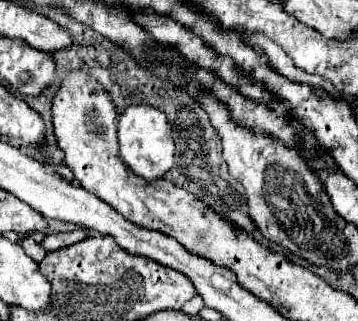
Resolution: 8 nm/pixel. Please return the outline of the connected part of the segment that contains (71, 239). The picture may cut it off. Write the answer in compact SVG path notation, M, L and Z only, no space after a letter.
M75 229L75 231L67 231L67 233L55 233L55 235L47 235L41 245L51 253L51 251L57 251L57 249L63 249L63 247L71 247L73 243L83 241L87 235L89 233L85 229Z

